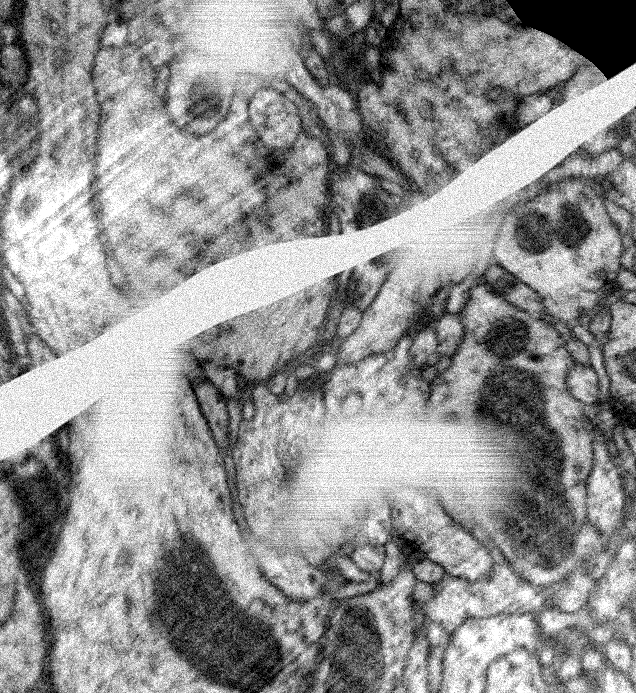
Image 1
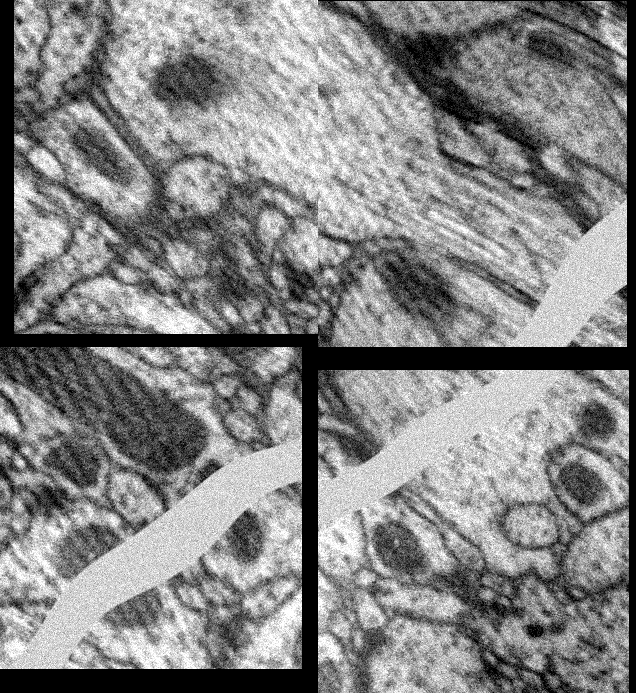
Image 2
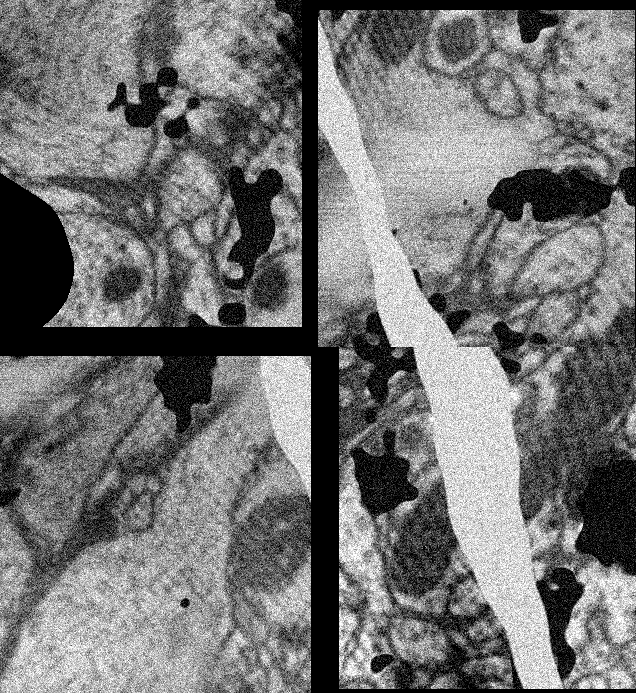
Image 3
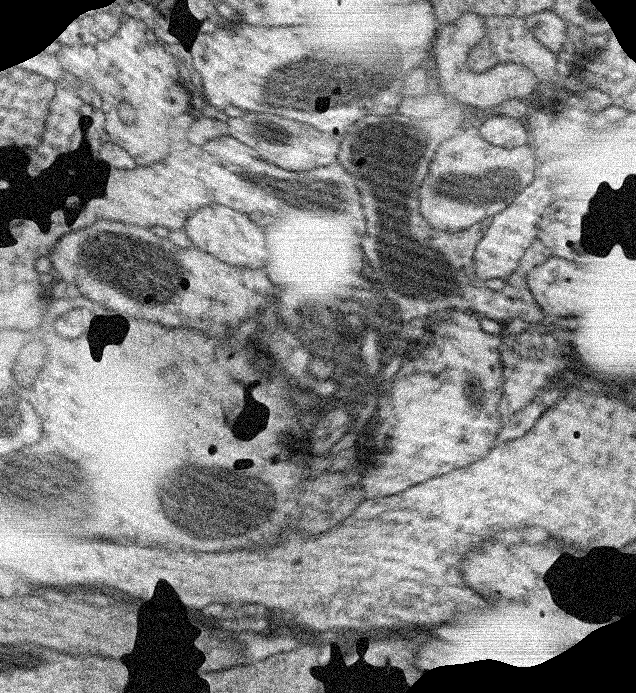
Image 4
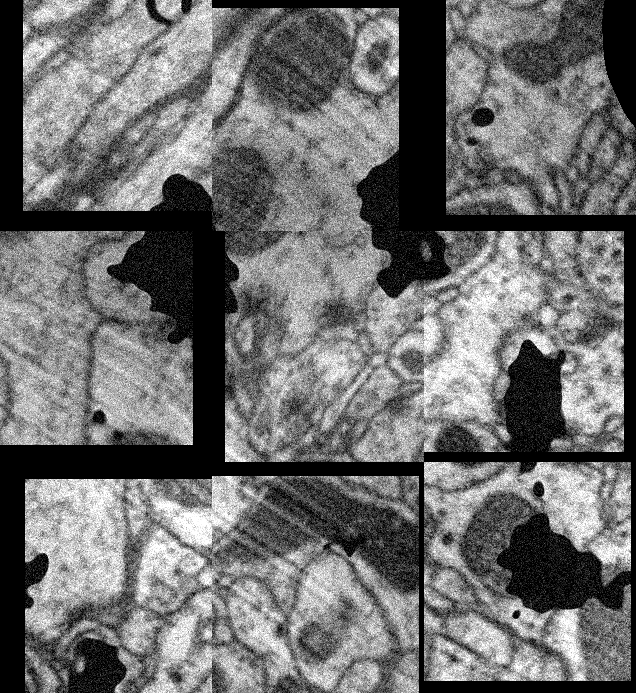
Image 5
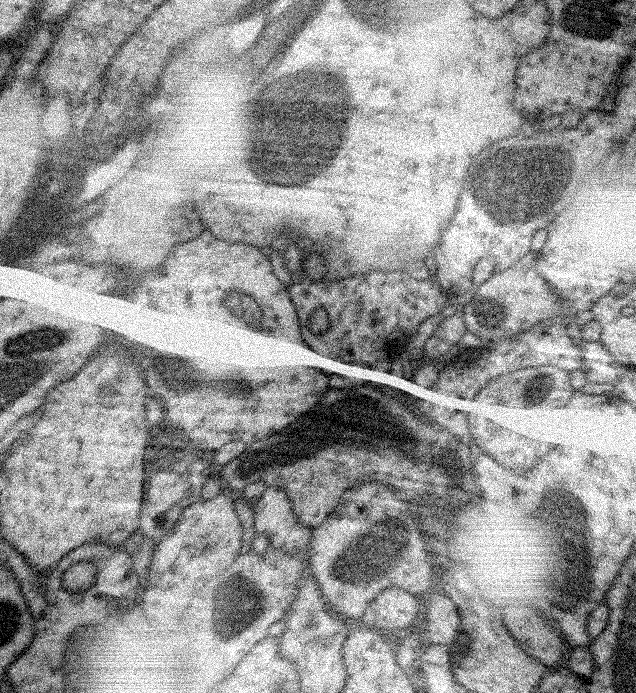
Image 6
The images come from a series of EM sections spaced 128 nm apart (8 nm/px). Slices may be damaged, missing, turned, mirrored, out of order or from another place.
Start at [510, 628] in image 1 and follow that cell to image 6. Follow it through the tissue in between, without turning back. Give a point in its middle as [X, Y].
[204, 540]

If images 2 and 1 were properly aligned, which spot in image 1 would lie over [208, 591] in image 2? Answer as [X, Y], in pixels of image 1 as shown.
[574, 336]

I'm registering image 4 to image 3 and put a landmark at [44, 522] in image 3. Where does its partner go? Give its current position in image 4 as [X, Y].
[295, 676]

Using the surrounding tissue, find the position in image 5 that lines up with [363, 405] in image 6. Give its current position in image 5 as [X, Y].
[295, 496]

